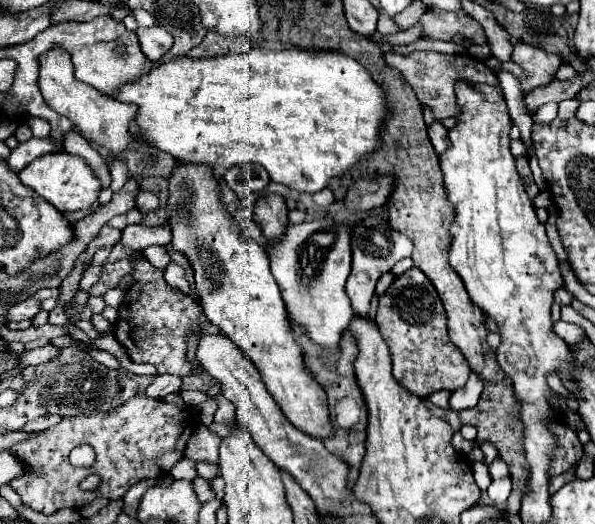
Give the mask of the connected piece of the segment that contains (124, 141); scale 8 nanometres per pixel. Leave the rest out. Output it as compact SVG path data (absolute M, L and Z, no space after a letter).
M53 48L41 56L41 70L39 70L39 90L57 114L71 120L71 124L81 132L83 138L87 138L91 144L97 144L105 150L109 150L113 156L123 156L129 148L129 144L135 140L135 134L129 132L131 120L137 116L135 104L125 104L115 98L99 94L95 88L81 84L73 76L73 64L65 50Z

